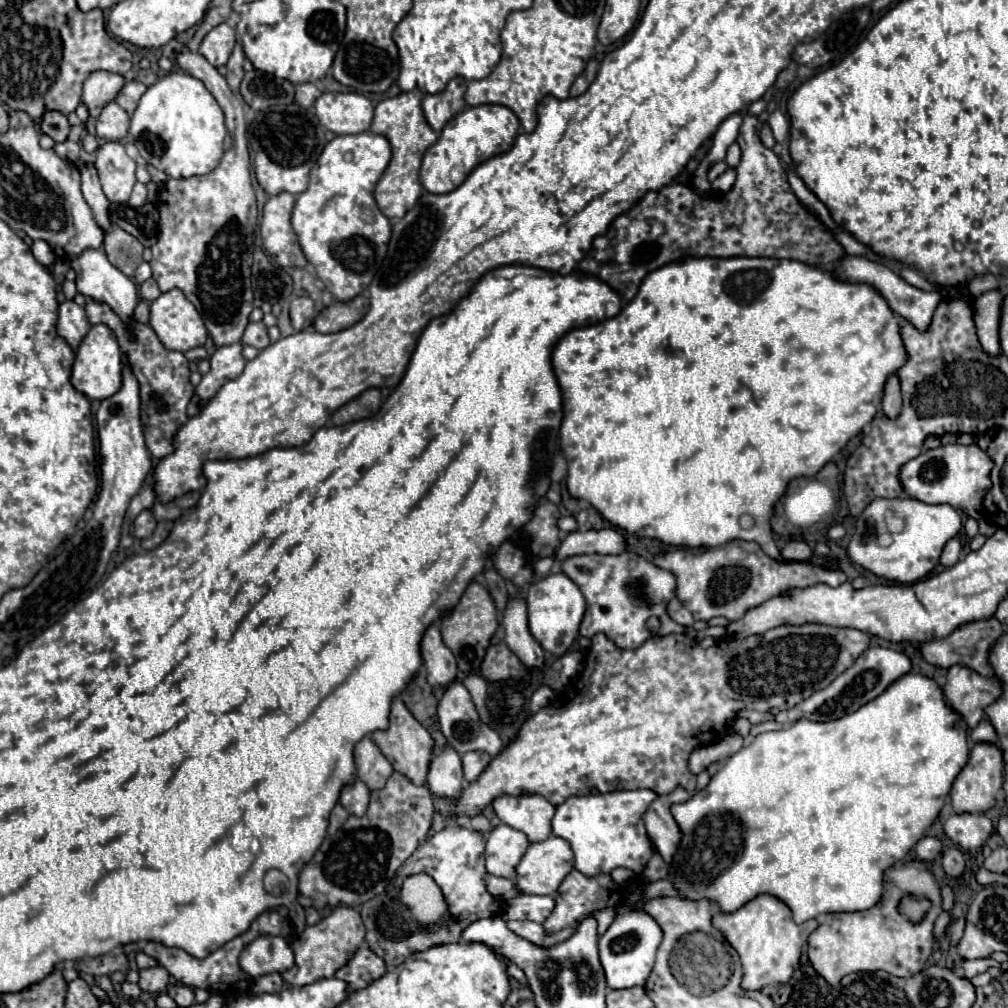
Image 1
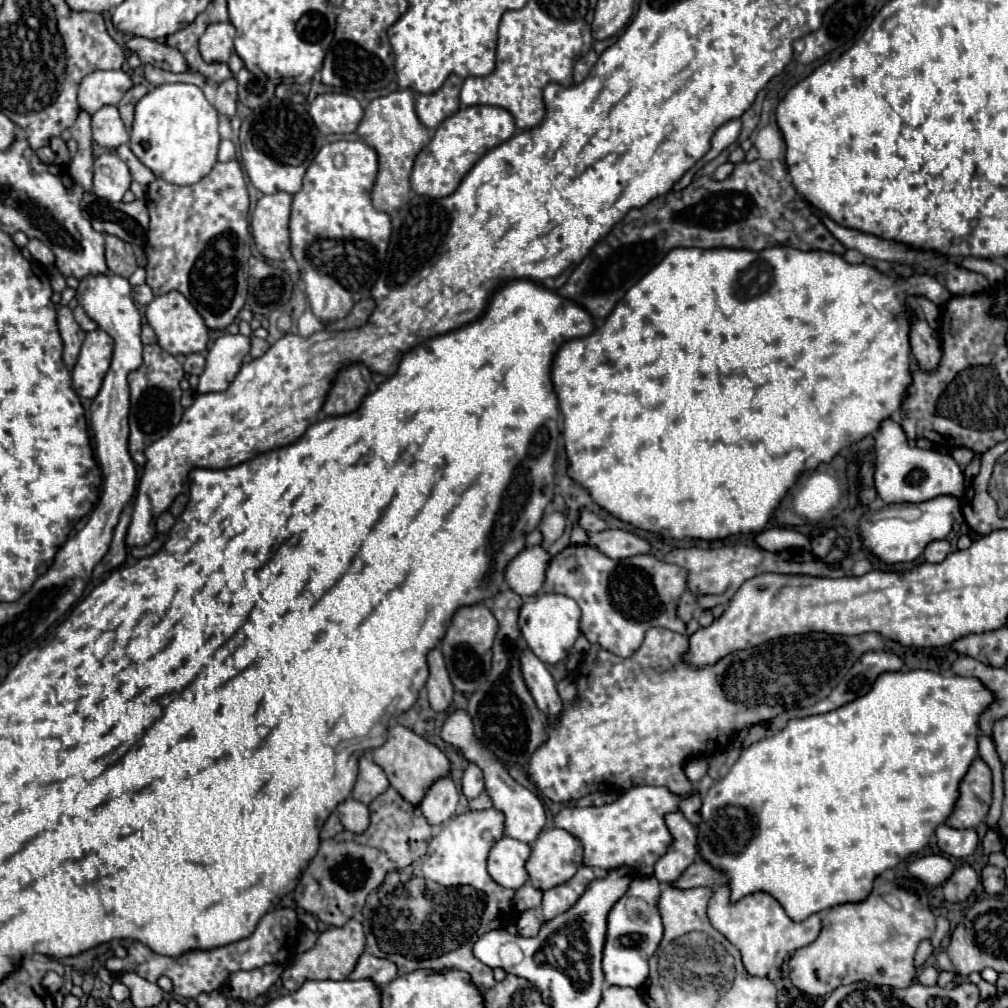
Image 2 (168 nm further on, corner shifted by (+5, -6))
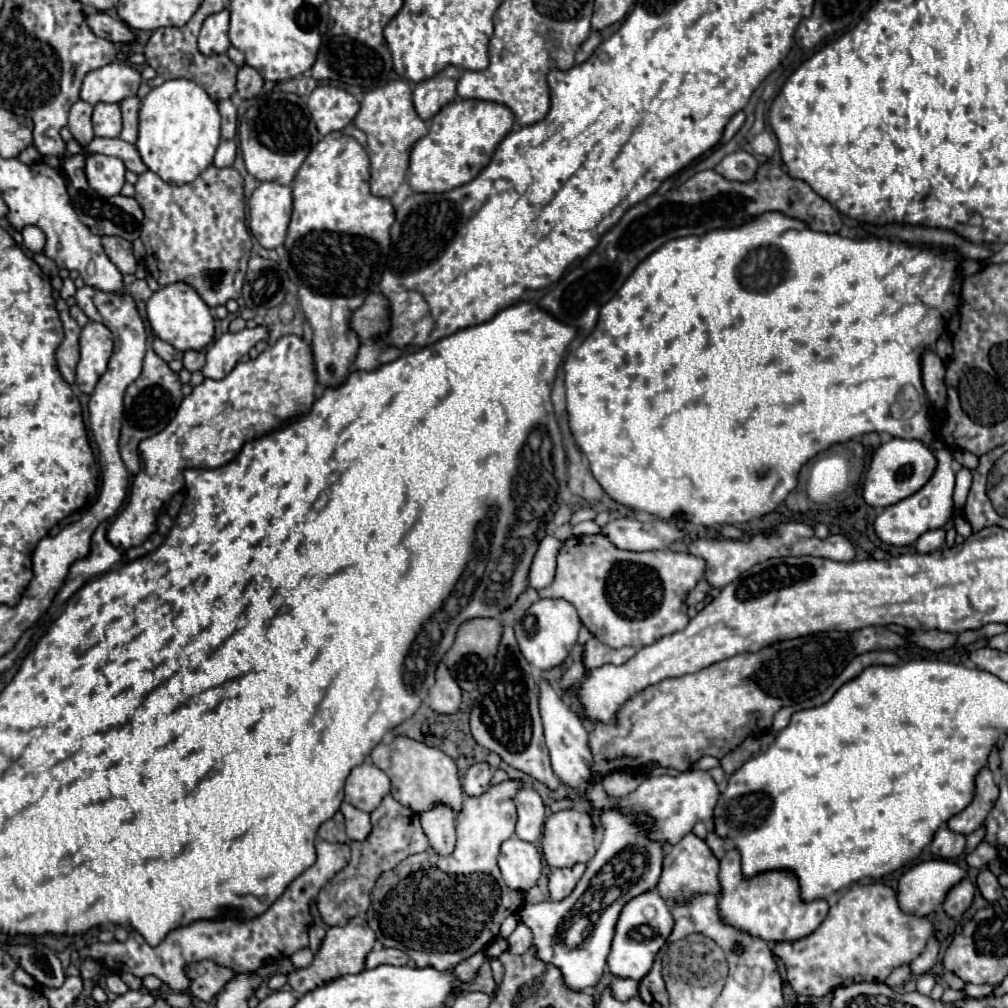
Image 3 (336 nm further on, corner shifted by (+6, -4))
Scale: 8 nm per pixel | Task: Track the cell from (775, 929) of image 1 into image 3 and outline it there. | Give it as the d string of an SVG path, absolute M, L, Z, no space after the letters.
M732 849L720 861L720 897L718 913L724 925L730 925L738 931L744 931L752 937L764 941L796 941L804 939L818 929L828 913L828 903L818 899L812 903L802 903L798 893L798 881L792 873L786 871L768 871L758 877L746 879L740 871L738 851Z

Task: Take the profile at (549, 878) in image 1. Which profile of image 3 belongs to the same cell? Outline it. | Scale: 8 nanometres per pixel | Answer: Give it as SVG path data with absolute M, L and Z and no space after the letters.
M578 807L572 811L558 811L546 819L542 833L542 855L550 869L564 869L576 863L588 863L594 857L596 849L598 841L592 827L592 817L584 809Z

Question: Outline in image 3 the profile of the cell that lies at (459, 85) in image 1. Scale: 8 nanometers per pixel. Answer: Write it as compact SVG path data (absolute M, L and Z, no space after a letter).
M448 65L444 71L416 85L414 89L414 107L420 119L430 121L444 105L452 103L456 95L456 85L460 79L460 69Z

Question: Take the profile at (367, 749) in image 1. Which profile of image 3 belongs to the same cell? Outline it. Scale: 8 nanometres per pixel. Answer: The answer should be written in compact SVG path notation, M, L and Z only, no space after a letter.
M368 761L368 763L354 767L352 773L348 775L344 801L370 813L380 805L386 793L390 793L388 775Z

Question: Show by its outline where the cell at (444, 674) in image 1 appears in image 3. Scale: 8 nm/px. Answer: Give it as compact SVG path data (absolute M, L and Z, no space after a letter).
M440 663L436 669L436 683L428 693L428 705L436 713L456 713L460 701L462 701L462 689L450 677L446 665Z

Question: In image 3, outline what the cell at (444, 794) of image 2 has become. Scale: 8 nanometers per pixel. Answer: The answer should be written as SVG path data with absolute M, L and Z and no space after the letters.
M438 803L420 815L420 823L434 851L448 855L454 849L454 811L452 807Z

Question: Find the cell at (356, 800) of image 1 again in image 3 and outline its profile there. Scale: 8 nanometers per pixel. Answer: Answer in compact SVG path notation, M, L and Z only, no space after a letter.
M342 803L340 807L344 819L346 819L346 833L348 833L348 839L354 839L354 841L364 841L370 833L370 815L348 805L348 803Z

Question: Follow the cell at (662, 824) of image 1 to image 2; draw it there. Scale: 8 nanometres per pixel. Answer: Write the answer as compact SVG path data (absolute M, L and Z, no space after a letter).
M681 811L669 813L665 817L675 843L669 851L655 863L655 879L659 883L675 883L683 871L699 857L699 845L695 843L695 827L683 817Z

